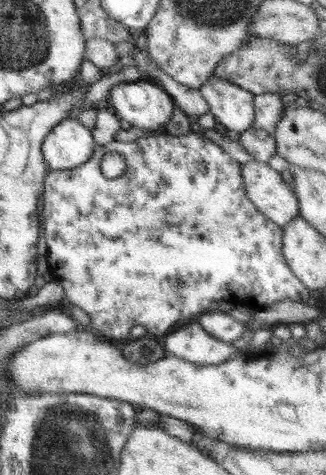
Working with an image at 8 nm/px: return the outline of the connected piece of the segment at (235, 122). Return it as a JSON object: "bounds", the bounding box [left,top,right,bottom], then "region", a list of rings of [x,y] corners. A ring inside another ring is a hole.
{"bounds":[199,75,255,135],"region":[[[215,75],[207,77],[207,81],[199,87],[201,96],[209,103],[209,112],[211,112],[218,121],[218,127],[230,135],[243,133],[247,129],[251,129],[253,121],[255,121],[255,104],[254,94],[247,89],[233,85],[229,81],[223,81]]]}

